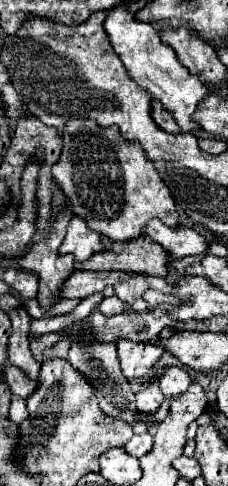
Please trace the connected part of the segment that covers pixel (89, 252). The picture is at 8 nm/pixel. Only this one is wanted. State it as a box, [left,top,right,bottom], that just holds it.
[59,216,103,262]

